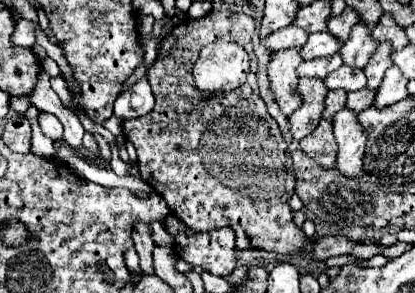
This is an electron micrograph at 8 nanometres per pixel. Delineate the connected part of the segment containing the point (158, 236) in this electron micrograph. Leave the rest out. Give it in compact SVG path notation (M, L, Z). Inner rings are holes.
M153 222L151 230L153 230L153 242L155 242L155 246L173 246L175 244L175 238L163 228L163 224Z

